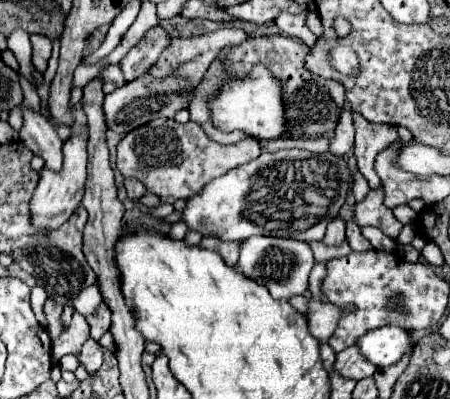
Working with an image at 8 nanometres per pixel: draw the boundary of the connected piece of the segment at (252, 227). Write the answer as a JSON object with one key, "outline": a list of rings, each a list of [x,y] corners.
{"outline":[[[298,148],[262,152],[256,160],[242,164],[220,178],[214,178],[202,188],[200,194],[188,198],[180,220],[184,220],[190,230],[200,232],[202,236],[216,236],[228,242],[242,242],[250,236],[276,236],[304,242],[322,240],[328,222],[338,216],[338,210],[344,204],[344,196],[348,196],[350,184],[350,170],[344,158],[336,158],[330,152],[314,154]]]}

